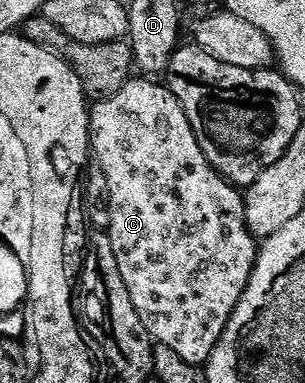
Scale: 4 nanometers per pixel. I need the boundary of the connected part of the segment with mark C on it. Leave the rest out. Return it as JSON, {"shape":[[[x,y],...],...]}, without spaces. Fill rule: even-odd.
{"shape":[[[130,78],[121,92],[106,100],[96,101],[89,110],[89,147],[92,159],[103,170],[107,177],[109,191],[109,226],[108,234],[111,246],[115,246],[115,258],[119,262],[119,274],[123,274],[123,282],[127,286],[127,294],[131,294],[131,302],[135,302],[135,310],[139,314],[145,331],[153,337],[157,344],[167,346],[179,354],[187,362],[198,366],[209,363],[209,355],[215,350],[227,322],[232,318],[234,310],[239,306],[243,294],[249,285],[253,267],[257,265],[259,251],[258,241],[245,224],[244,195],[228,180],[224,180],[207,162],[203,150],[199,150],[199,142],[193,133],[191,122],[187,122],[187,114],[175,94],[169,92],[164,83],[156,84],[153,78]]]}

